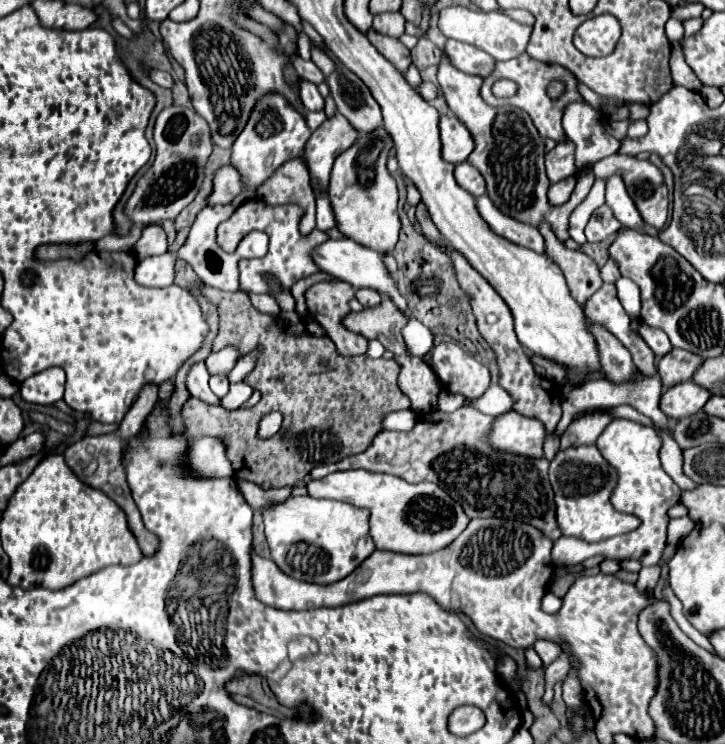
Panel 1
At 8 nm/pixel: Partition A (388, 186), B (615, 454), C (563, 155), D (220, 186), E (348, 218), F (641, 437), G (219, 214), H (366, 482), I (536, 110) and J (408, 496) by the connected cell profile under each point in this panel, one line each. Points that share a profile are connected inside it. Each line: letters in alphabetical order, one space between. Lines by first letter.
A E
B F
C
D
G
H J
I

